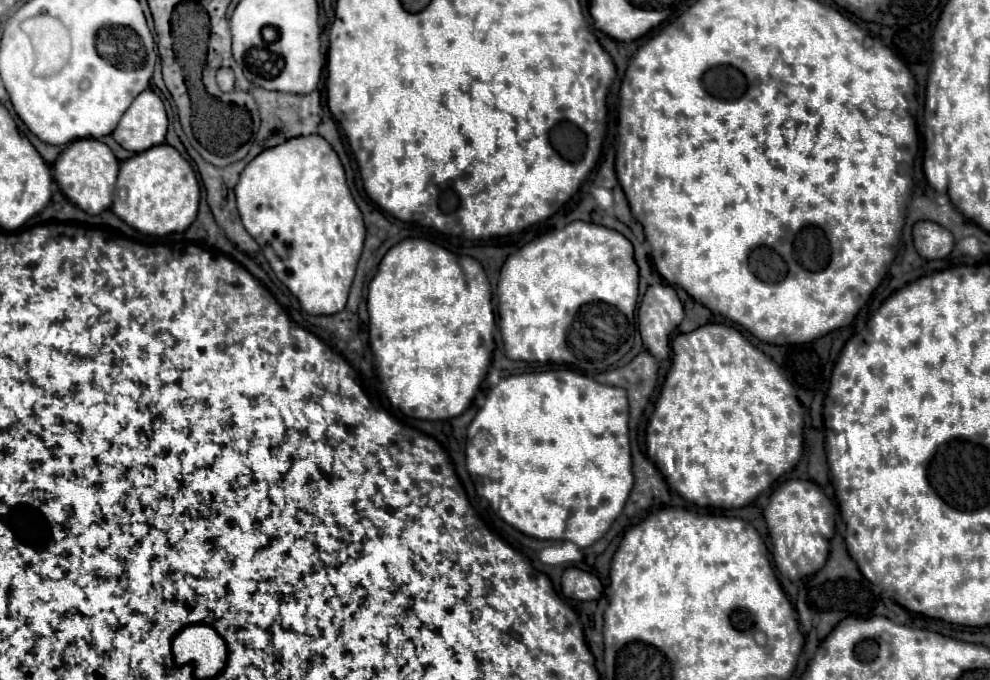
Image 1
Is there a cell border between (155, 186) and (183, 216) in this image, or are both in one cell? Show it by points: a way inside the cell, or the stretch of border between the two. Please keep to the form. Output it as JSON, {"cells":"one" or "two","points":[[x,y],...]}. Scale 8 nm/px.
{"cells":"one","points":[[161,209]]}

